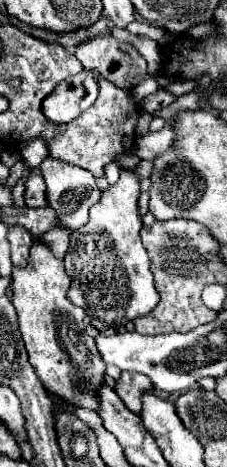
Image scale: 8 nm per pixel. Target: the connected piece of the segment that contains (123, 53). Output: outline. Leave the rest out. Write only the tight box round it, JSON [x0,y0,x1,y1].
[75,35,147,89]

